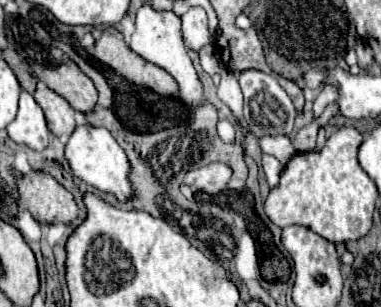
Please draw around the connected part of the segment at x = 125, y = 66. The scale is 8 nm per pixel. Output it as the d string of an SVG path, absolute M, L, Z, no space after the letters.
M105 27L101 37L95 41L95 53L101 63L115 69L125 79L133 81L135 85L153 89L159 95L177 95L179 87L175 79L161 67L145 61L143 57L135 55L129 45L125 43L123 35L115 27Z

